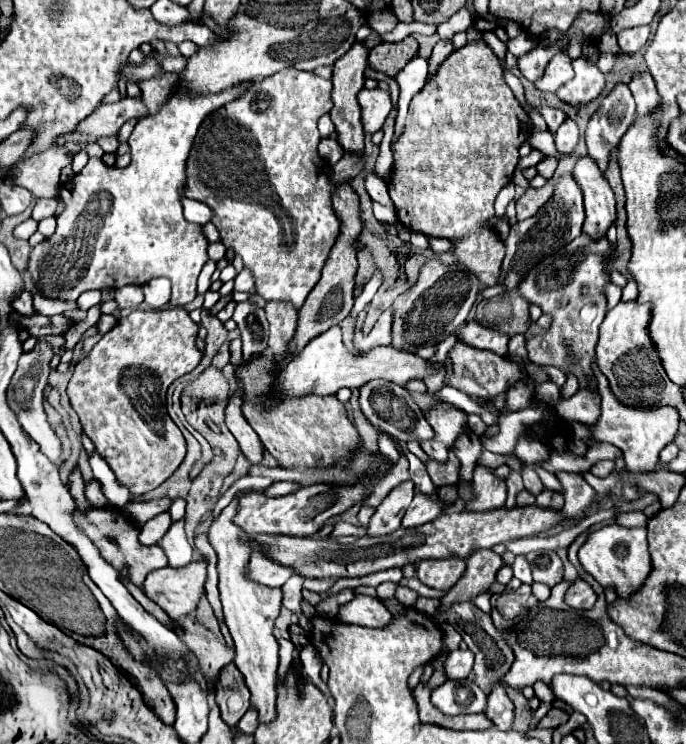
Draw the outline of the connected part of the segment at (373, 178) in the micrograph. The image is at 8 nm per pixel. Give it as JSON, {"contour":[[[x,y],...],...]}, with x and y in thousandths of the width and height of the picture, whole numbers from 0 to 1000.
{"contour":[[[535,235],[535,257],[538,257],[541,267],[547,267],[550,273],[570,276],[573,278],[573,270],[570,270],[570,262],[567,262],[567,254],[564,254],[564,246],[558,241],[552,241],[550,235]]]}

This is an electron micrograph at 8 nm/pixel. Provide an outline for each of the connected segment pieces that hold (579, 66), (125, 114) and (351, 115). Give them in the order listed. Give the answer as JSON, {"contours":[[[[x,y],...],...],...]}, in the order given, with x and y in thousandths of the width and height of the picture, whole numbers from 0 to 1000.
{"contours":[[[[844,77],[841,82],[835,82],[835,93],[838,93],[835,109],[824,112],[812,122],[815,133],[841,141],[841,138],[862,136],[864,130],[870,130],[879,122],[882,101],[867,87],[859,87],[853,77]]],[[[182,130],[179,136],[165,138],[165,141],[144,141],[124,163],[112,168],[109,179],[92,181],[86,187],[86,195],[106,192],[109,203],[121,200],[127,192],[138,192],[141,184],[171,181],[176,168],[185,160],[206,157],[206,155],[211,155],[211,141],[206,138],[206,133]]],[[[520,55],[506,71],[503,79],[491,79],[485,87],[485,147],[483,147],[483,160],[488,165],[488,173],[494,179],[494,192],[503,203],[512,206],[526,206],[529,203],[529,165],[526,165],[526,144],[520,138],[520,125],[529,120],[532,112],[532,93],[535,93],[535,74],[538,63],[532,63],[529,55]]]]}

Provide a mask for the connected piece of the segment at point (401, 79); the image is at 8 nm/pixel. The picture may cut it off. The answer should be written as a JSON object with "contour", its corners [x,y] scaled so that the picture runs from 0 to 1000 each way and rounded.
{"contour":[[[602,77],[576,103],[576,109],[585,117],[585,128],[582,128],[582,138],[579,138],[579,152],[576,175],[571,185],[571,192],[576,192],[585,181],[593,160],[596,138],[602,133],[605,125],[614,122],[614,117],[622,112],[622,79],[617,77]]]}

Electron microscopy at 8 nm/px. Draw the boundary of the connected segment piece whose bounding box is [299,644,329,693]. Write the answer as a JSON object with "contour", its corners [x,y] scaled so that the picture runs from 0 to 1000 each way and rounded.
{"contour":[[[449,866],[437,872],[436,883],[440,892],[440,901],[445,909],[452,911],[450,914],[461,921],[471,931],[480,931],[474,917],[468,914],[466,901],[471,890],[468,883],[456,866]]]}

